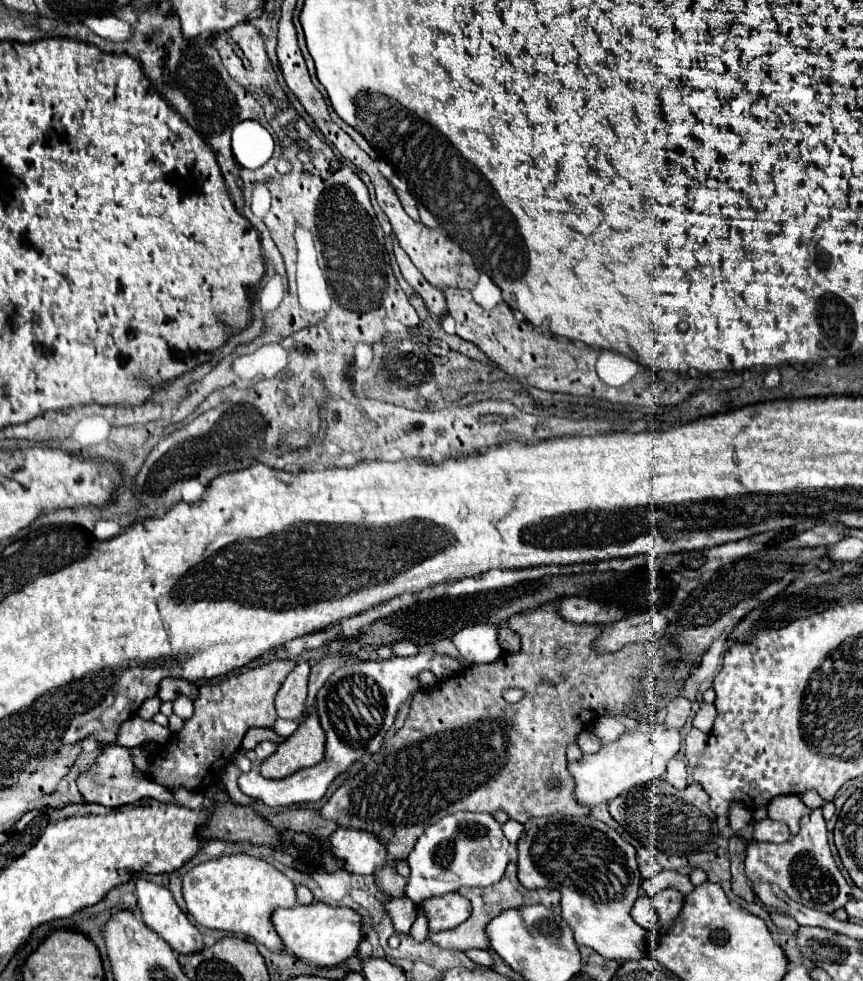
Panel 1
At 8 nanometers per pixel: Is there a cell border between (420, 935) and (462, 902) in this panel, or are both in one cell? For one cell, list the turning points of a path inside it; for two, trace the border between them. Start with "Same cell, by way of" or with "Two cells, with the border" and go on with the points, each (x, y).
Two cells, with the border (417, 909), (422, 909), (422, 911), (426, 913), (426, 917), (428, 917), (429, 932)

